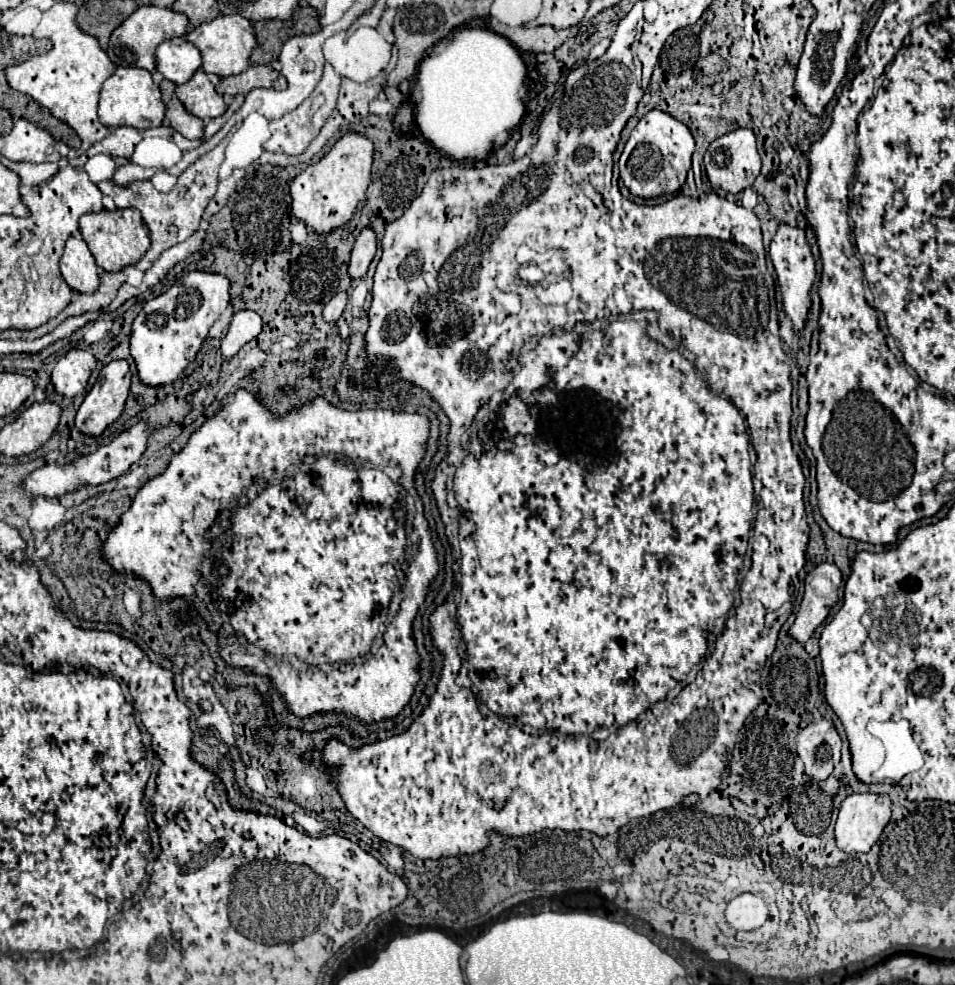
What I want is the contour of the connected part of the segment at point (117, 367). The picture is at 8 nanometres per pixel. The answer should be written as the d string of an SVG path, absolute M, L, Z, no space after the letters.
M113 360L99 372L91 392L77 410L75 426L83 434L99 436L111 422L115 422L129 396L131 370L127 360Z

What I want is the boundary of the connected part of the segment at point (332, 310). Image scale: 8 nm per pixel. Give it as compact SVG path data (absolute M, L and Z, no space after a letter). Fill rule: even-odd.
M345 292L335 294L335 296L327 302L327 306L323 308L323 318L325 318L325 322L337 322L337 320L341 318L343 310L345 310L345 304L347 304L347 294L345 294Z

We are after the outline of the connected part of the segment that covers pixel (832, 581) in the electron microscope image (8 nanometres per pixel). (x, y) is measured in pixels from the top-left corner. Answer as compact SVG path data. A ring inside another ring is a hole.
M823 562L807 574L803 602L799 606L793 626L789 628L789 634L797 642L805 644L815 628L827 618L831 606L839 600L841 584L841 570L831 562Z

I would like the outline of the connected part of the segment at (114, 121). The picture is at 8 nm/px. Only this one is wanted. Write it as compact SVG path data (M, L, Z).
M117 66L115 72L103 82L99 98L99 122L107 128L133 126L133 128L155 128L165 118L165 106L161 102L161 92L153 84L153 78L143 68L123 68Z

